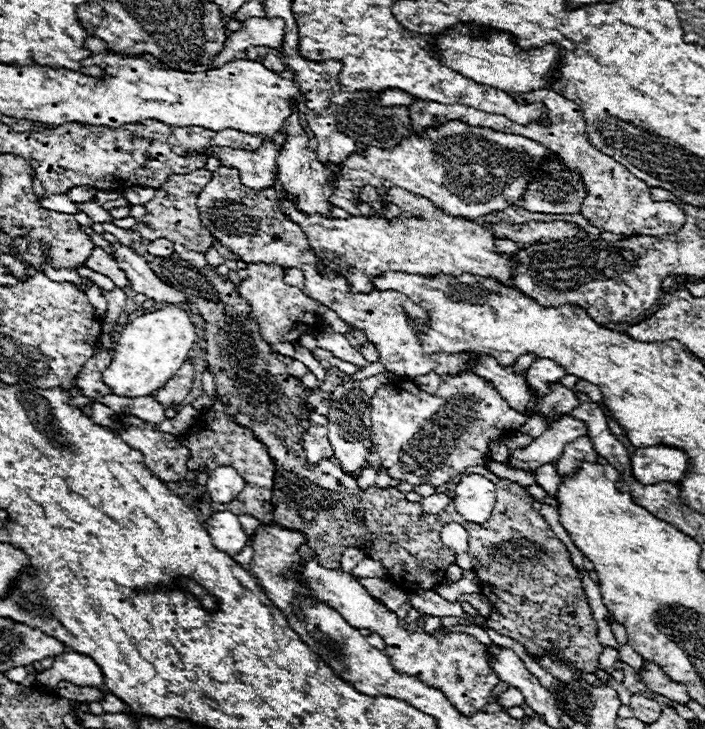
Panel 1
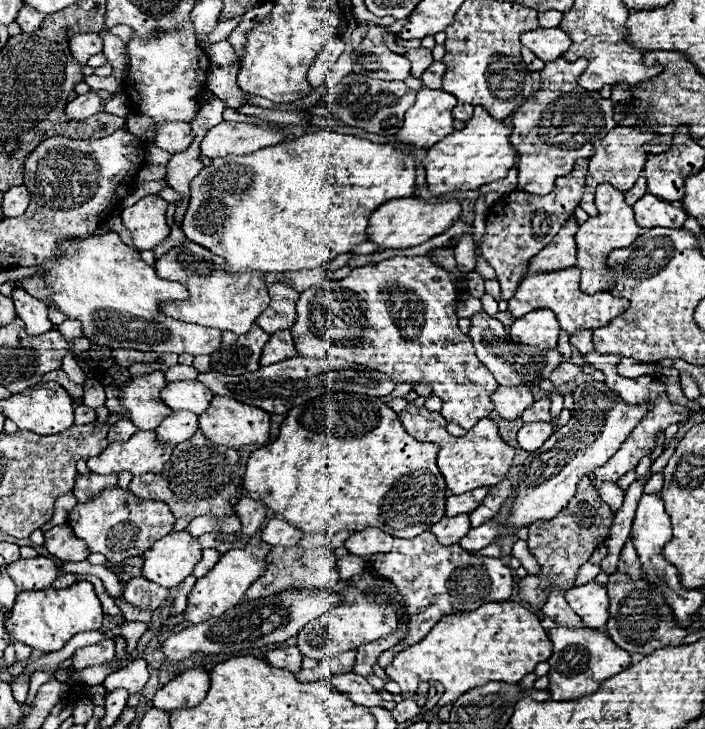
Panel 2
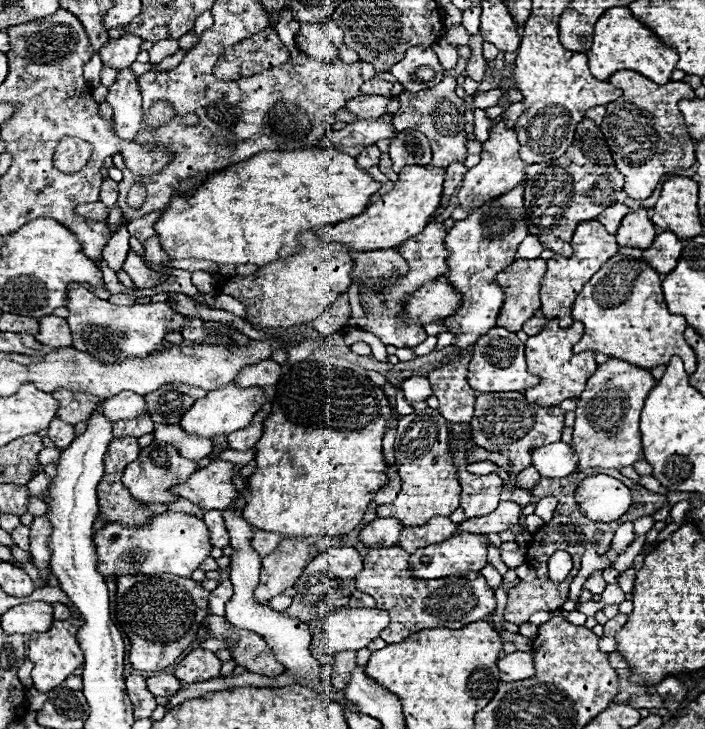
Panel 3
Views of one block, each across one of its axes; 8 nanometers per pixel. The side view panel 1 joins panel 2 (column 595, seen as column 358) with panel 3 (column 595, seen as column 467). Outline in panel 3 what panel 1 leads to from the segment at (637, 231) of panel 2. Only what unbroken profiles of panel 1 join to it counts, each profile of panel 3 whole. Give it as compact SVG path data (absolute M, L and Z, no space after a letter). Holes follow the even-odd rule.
M598 220L580 222L571 240L573 254L570 258L554 256L548 260L546 276L542 280L542 312L546 318L560 318L560 326L570 326L572 320L572 306L584 284L602 268L602 264L608 262L618 252L618 242L614 234L608 234L606 228ZM592 232L594 232L594 244L592 244Z

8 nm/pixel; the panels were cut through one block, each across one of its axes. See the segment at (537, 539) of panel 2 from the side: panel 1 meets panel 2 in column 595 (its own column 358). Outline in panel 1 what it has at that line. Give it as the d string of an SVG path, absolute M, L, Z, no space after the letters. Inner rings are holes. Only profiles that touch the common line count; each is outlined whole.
M174 246L174 254L170 258L158 258L152 254L144 256L146 260L154 260L154 272L162 282L182 290L192 304L196 304L196 312L204 318L204 340L206 340L206 368L214 376L218 400L226 406L226 414L234 418L234 422L252 430L260 442L264 442L272 462L276 464L276 480L274 480L274 522L290 528L290 530L304 530L308 532L308 546L316 552L316 562L326 568L338 568L342 552L350 546L362 550L372 560L380 562L388 574L388 580L404 590L432 590L444 578L446 568L454 562L452 550L448 550L440 540L440 530L446 526L442 518L446 514L426 514L418 502L408 502L406 494L394 486L378 488L370 486L364 490L358 488L356 480L346 476L342 468L336 464L334 458L322 460L316 466L306 462L304 454L304 436L310 428L310 414L302 414L308 406L308 388L294 376L288 374L288 366L284 356L274 354L272 346L262 340L258 332L258 322L250 316L248 302L238 294L234 282L226 276L216 274L216 270L206 262L204 254L198 250L186 250L184 246Z

